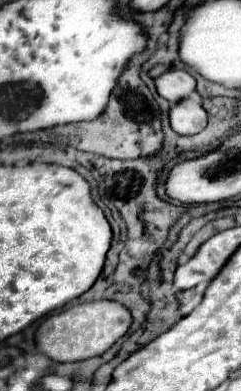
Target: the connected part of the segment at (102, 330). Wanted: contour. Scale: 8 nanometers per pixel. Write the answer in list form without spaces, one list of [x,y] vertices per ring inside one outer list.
[[[97,300],[77,306],[69,306],[57,314],[47,316],[35,332],[35,348],[39,354],[55,362],[79,362],[93,356],[101,356],[107,348],[113,346],[131,326],[131,314],[119,302]]]

